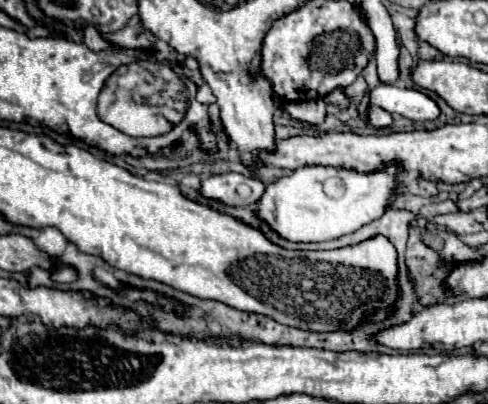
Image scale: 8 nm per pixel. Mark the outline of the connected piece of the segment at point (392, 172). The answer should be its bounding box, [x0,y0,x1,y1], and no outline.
[258,162,402,242]

